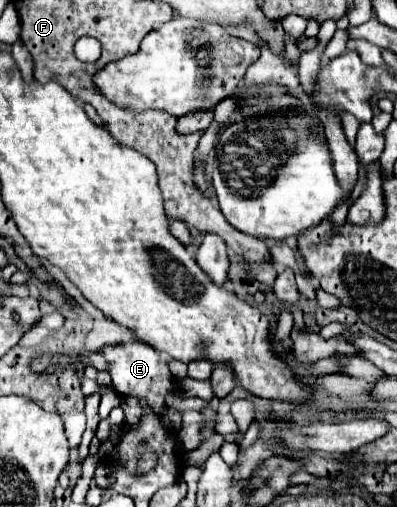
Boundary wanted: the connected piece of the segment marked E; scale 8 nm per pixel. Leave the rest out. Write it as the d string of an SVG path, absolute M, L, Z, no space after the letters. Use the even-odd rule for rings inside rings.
M127 341L127 343L119 343L119 345L101 347L99 353L105 357L107 369L109 369L111 377L115 379L115 389L121 395L147 399L147 405L151 409L155 409L157 413L165 411L165 397L175 389L175 385L173 385L173 377L171 377L167 363L163 363L159 359L159 353L153 347L149 347L147 343L141 343L141 341Z

